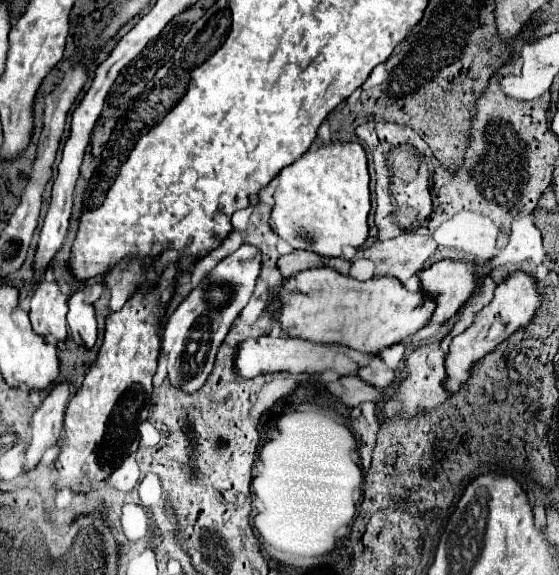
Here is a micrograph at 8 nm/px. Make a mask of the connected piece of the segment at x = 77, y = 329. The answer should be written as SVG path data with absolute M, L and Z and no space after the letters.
M75 290L69 296L69 314L67 314L67 326L69 334L77 344L83 344L91 348L97 340L97 322L95 322L95 310L91 304L85 302L85 292Z

